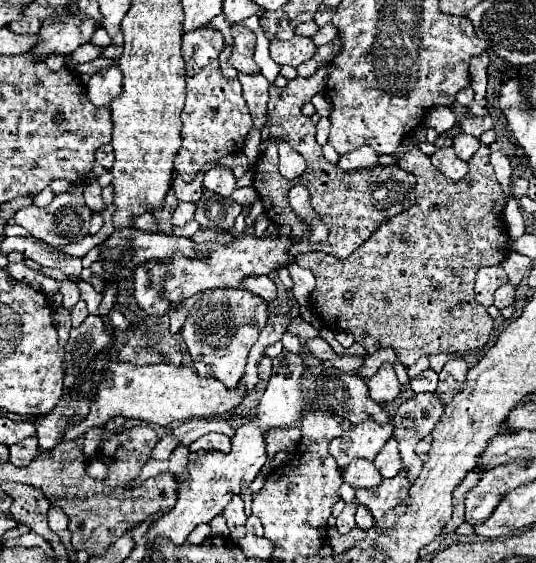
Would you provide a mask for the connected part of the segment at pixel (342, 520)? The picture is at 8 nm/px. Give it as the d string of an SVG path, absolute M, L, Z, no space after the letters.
M346 504L344 512L336 518L336 530L338 530L340 534L346 534L346 532L350 532L350 530L356 526L356 522L354 522L356 506L358 506L358 504Z

